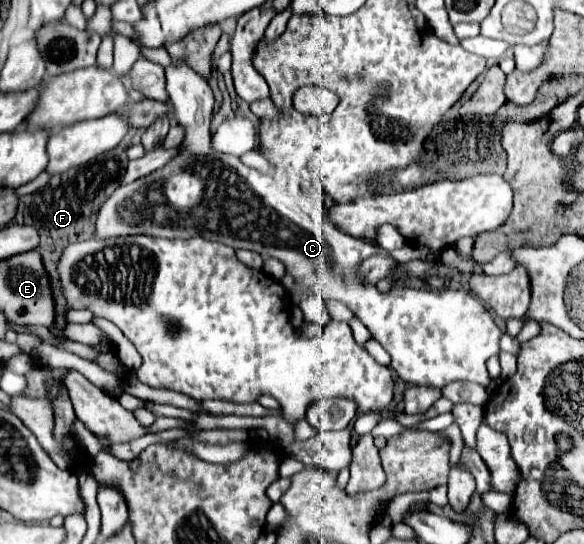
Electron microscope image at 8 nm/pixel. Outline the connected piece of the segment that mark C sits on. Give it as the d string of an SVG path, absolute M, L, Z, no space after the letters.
M169 65L165 69L167 75L167 93L169 101L173 105L173 119L179 127L185 131L185 139L179 145L177 157L173 157L165 167L139 177L137 181L119 187L117 193L113 193L99 209L97 223L95 223L95 237L109 239L109 237L121 237L121 235L149 235L149 237L165 237L165 239L191 239L191 237L203 237L207 241L221 241L233 249L249 249L259 253L261 257L275 257L297 277L299 283L303 283L311 293L323 297L323 299L337 299L345 303L357 319L371 331L373 339L377 339L383 349L391 355L391 367L403 381L411 381L415 385L433 385L433 387L445 387L453 381L473 381L483 385L485 389L491 383L491 377L487 373L487 359L493 355L499 355L501 351L507 351L511 355L517 355L521 351L521 341L515 337L503 335L503 331L495 325L489 311L467 291L463 289L413 289L413 287L393 287L389 293L377 291L373 285L365 285L363 281L357 281L357 265L363 259L385 253L399 263L407 263L416 259L435 260L442 251L433 250L424 245L407 244L402 249L388 252L379 245L357 241L353 237L343 235L335 225L331 225L325 219L313 221L309 215L299 211L299 201L291 197L287 191L279 189L277 183L247 165L243 165L235 155L217 153L211 147L211 115L213 115L213 91L209 83L193 73L189 65Z

